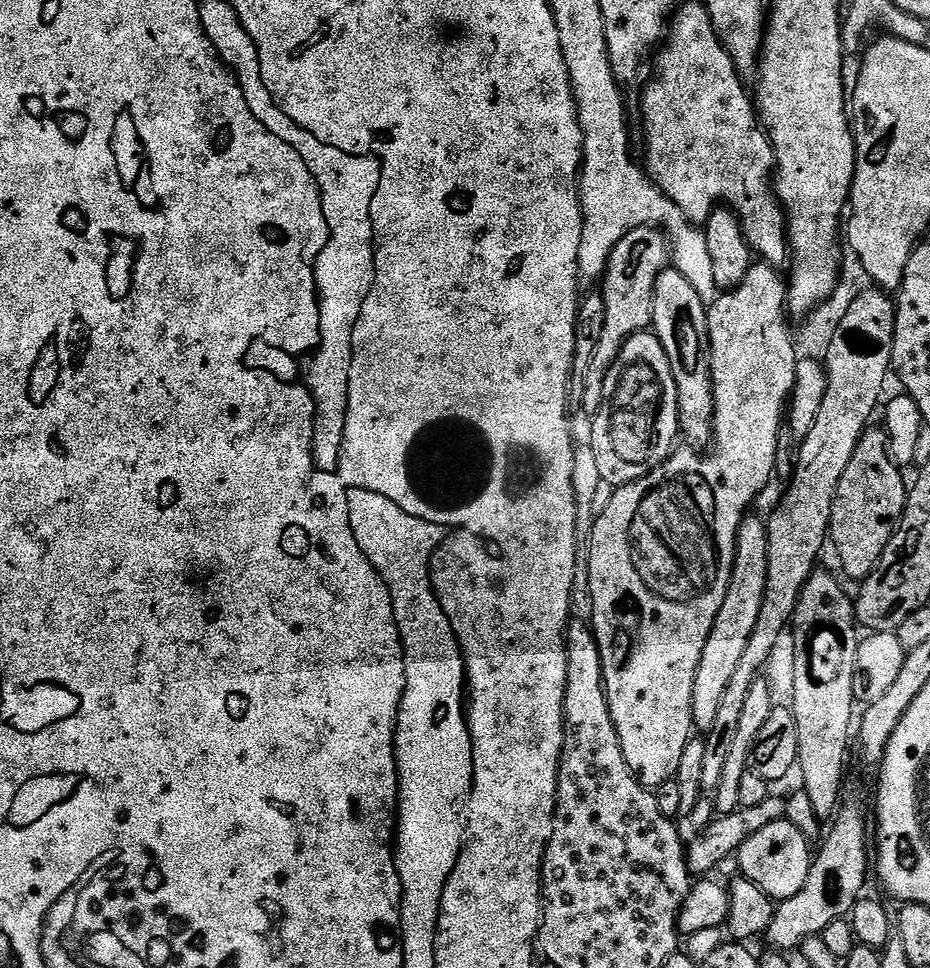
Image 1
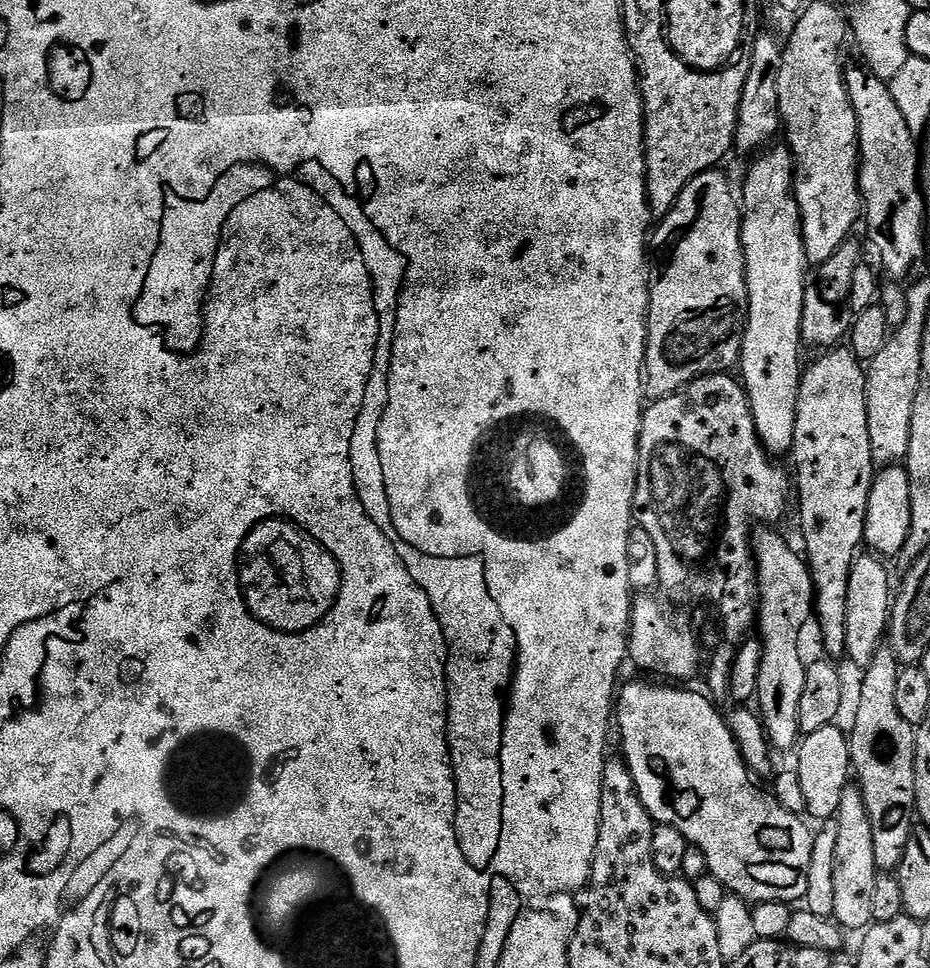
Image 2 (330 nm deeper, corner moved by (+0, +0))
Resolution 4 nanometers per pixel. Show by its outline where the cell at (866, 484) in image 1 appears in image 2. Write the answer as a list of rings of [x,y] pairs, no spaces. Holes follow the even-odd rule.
[[[875,554],[857,555],[848,579],[846,598],[846,656],[857,664],[860,670],[867,668],[874,654],[885,643],[890,632],[892,605],[894,603],[894,584],[888,577],[888,568],[883,559]]]

